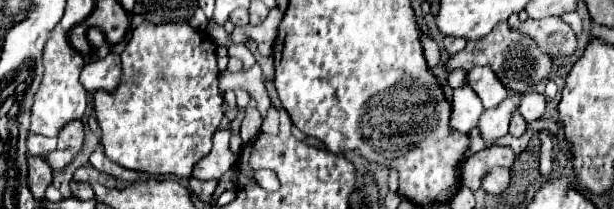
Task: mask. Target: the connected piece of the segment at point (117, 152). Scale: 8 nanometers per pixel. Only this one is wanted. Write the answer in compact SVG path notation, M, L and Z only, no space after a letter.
M141 22L131 36L131 42L121 54L123 76L117 90L97 90L95 116L101 128L101 144L105 154L135 172L149 174L173 174L177 178L189 178L193 166L211 150L213 132L219 128L223 118L223 96L217 88L219 68L215 60L215 42L205 34L193 30L187 22L153 24Z

